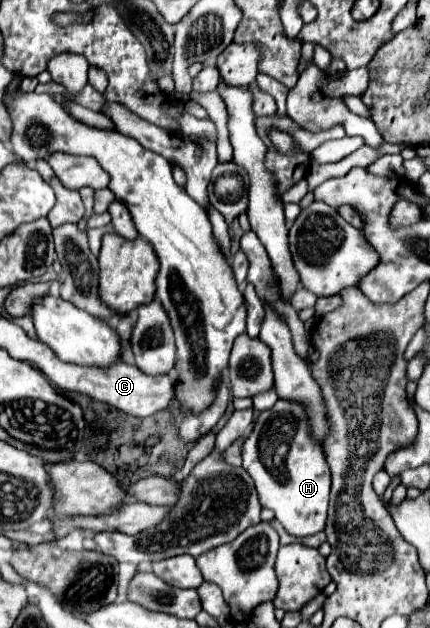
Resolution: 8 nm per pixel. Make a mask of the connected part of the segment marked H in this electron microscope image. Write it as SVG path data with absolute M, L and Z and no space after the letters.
M279 399L271 409L261 411L253 431L241 445L243 469L255 481L259 501L275 513L275 519L293 537L309 537L325 529L331 473L323 449L309 437L309 415L303 403Z

